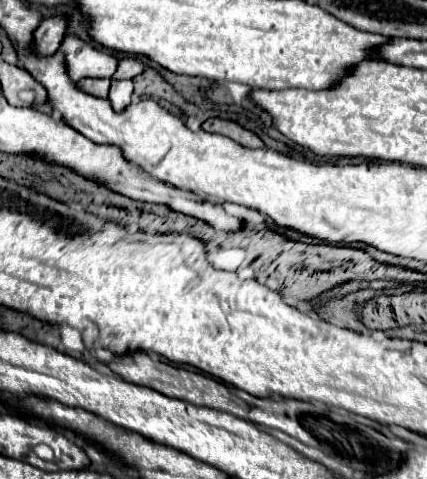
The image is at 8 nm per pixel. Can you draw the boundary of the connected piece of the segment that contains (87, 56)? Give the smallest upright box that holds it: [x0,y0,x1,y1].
[59,35,117,83]

